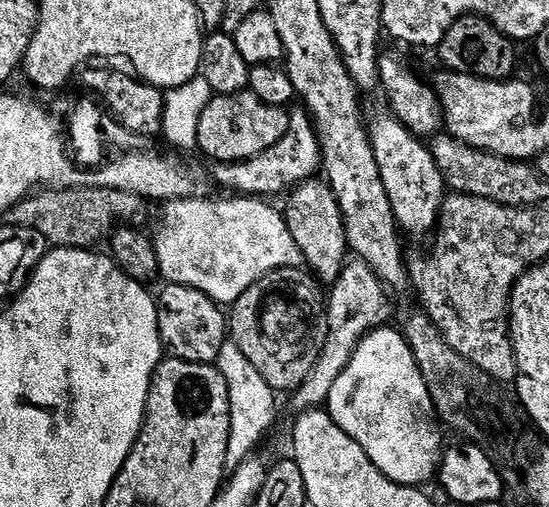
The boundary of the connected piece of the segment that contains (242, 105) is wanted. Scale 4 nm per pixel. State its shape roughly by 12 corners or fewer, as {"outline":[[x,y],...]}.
{"outline":[[251,92],[214,95],[197,149],[246,161],[287,135],[289,113]]}

